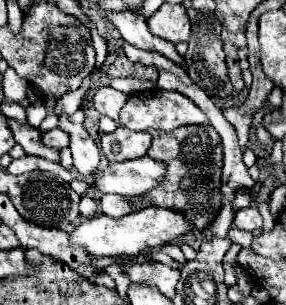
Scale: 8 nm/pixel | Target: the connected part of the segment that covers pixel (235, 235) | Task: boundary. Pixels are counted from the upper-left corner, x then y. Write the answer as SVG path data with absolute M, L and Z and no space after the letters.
M233 223L228 235L233 243L240 244L242 248L250 248L254 238L251 232L238 230L238 228L236 228Z

